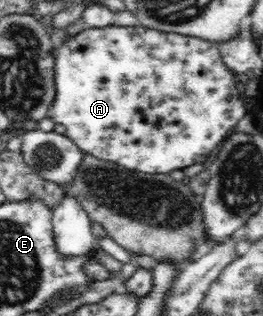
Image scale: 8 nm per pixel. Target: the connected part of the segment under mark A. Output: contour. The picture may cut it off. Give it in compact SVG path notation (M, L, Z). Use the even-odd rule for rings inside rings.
M110 26L98 28L86 28L76 35L67 36L65 43L58 49L53 49L55 56L55 101L51 103L48 111L50 117L69 139L72 139L79 150L84 154L93 155L96 159L117 163L127 170L139 171L145 174L169 174L170 171L183 170L194 164L203 164L209 159L209 155L231 135L240 119L247 113L245 101L239 94L242 90L241 83L235 83L237 75L226 65L219 51L218 42L206 42L201 38L179 35L148 27L139 26Z

